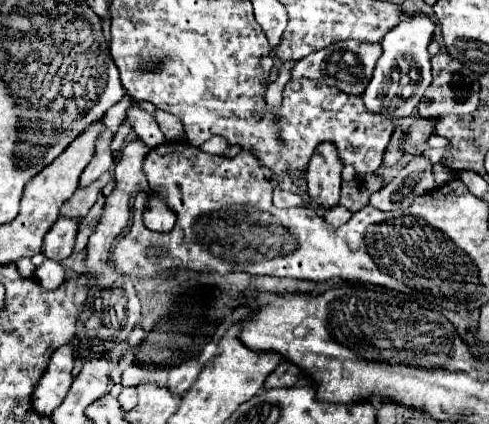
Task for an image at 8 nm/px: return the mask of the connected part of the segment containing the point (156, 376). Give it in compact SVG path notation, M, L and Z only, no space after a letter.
M132 363L124 373L122 373L122 385L142 385L142 383L158 383L166 385L168 381L168 369L148 369L138 363Z

